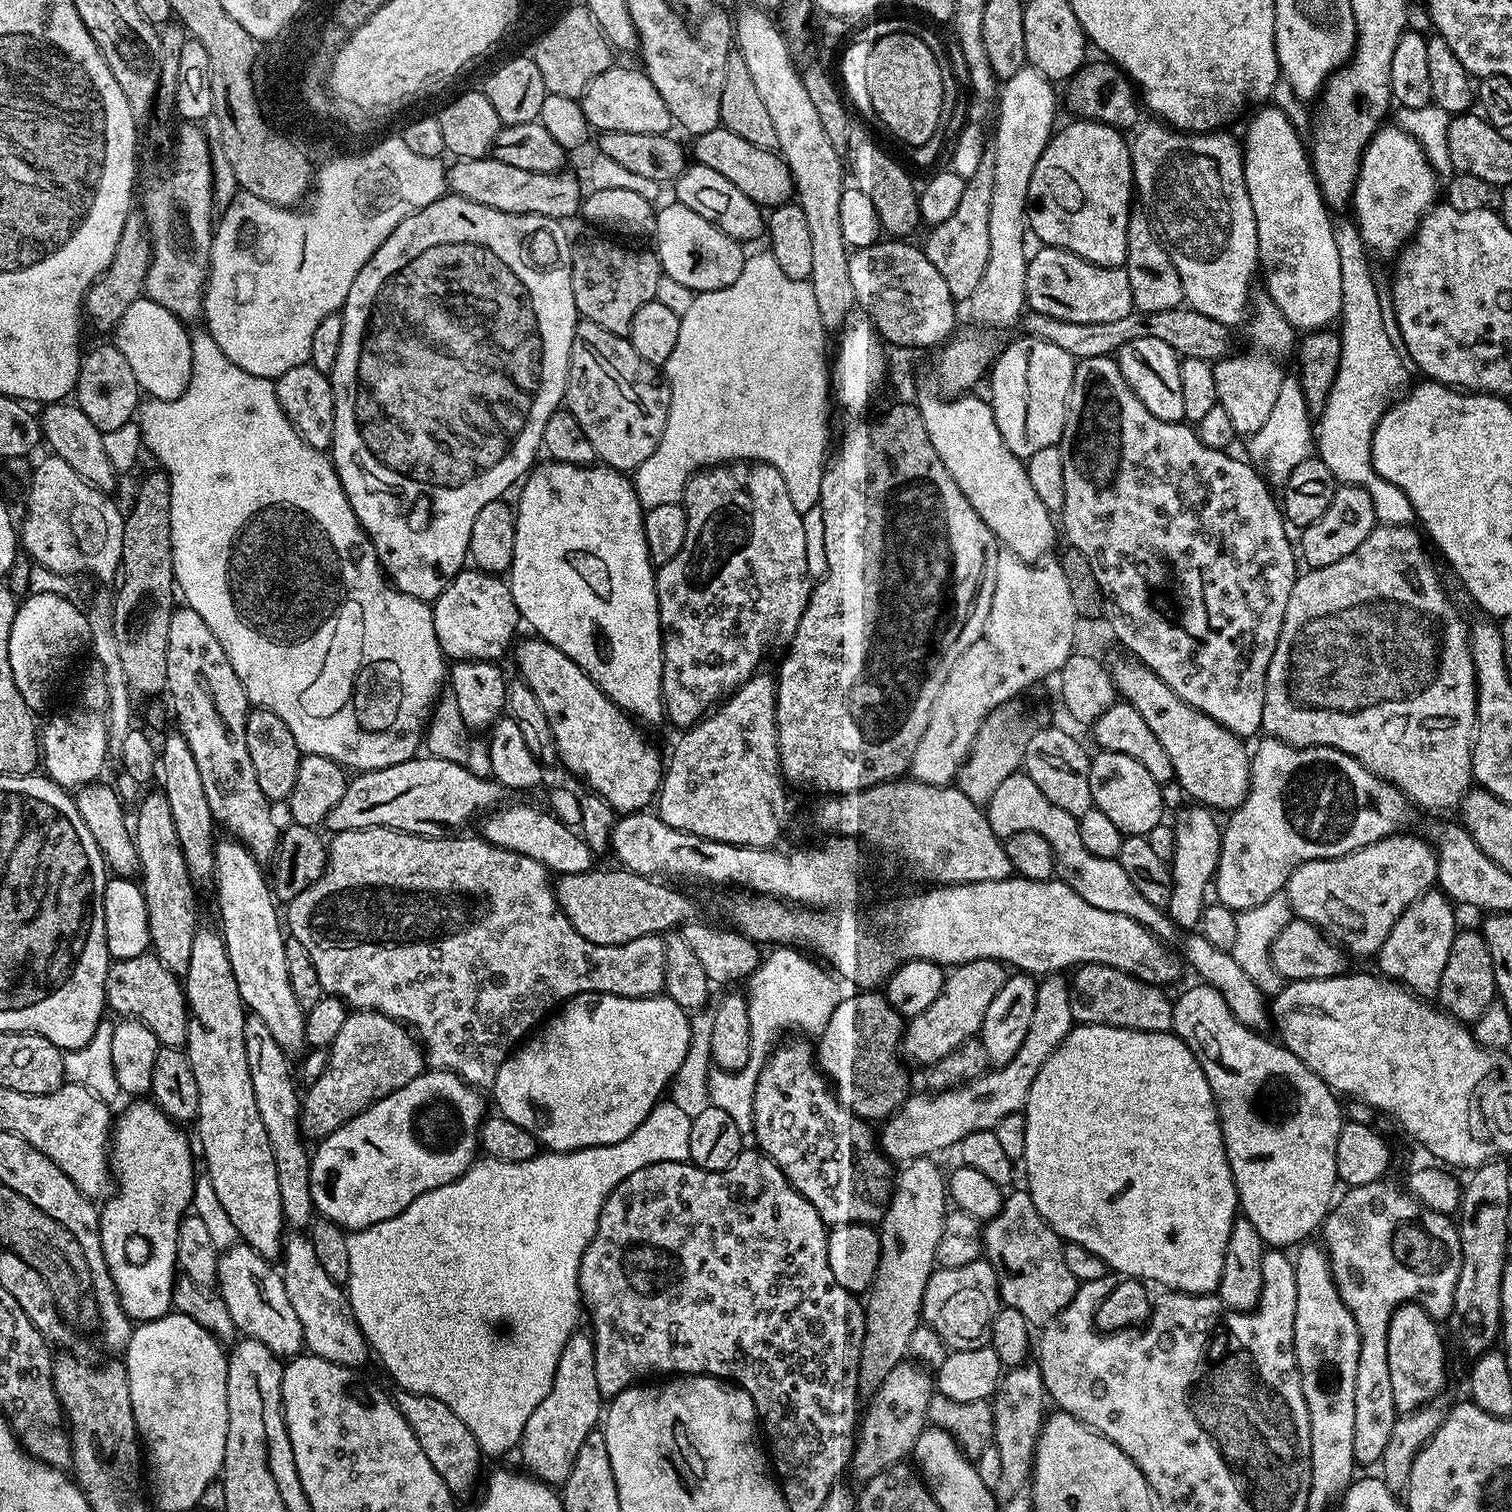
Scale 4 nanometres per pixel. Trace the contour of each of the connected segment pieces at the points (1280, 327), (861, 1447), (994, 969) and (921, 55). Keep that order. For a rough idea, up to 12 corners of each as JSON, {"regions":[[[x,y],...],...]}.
{"regions":[[[1272,299],[1246,324],[1248,360],[1221,358],[1216,399],[1240,438],[1263,433],[1298,344]],[[902,1362],[858,1420],[850,1472],[867,1482],[911,1457],[934,1376]],[[955,965],[927,1010],[907,1021],[903,1059],[936,1066],[975,1037],[1005,965]],[[891,32],[862,60],[868,100],[907,146],[942,111],[922,38]]]}

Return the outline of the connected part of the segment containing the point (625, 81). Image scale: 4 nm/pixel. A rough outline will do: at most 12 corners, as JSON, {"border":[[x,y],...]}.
{"border":[[613,66],[580,97],[600,132],[671,133],[662,94],[639,67]]}

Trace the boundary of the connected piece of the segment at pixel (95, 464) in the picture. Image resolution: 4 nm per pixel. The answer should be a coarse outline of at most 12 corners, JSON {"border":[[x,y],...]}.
{"border":[[75,403],[43,405],[43,439],[90,486],[115,493],[100,432]]}

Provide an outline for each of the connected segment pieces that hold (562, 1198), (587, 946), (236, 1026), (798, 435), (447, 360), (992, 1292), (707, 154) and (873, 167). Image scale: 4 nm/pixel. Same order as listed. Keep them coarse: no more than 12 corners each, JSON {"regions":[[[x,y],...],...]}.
{"regions":[[[626,1138],[480,1158],[347,1233],[354,1318],[485,1457],[517,1447],[582,1320]],[[346,830],[287,901],[320,987],[491,1089],[532,1015],[663,989],[536,860]],[[224,937],[182,974],[206,1178],[237,1237],[275,1261],[278,1170],[246,1063]],[[751,253],[697,293],[650,458],[772,464],[820,499],[832,407],[809,279]],[[455,194],[344,299],[330,459],[442,595],[537,463],[561,221]],[[987,1259],[937,1267],[922,1320],[971,1348],[1002,1301]],[[723,126],[695,137],[695,163],[771,210],[793,199],[773,149]],[[876,144],[851,149],[850,176],[889,237],[921,221],[918,188]]]}

